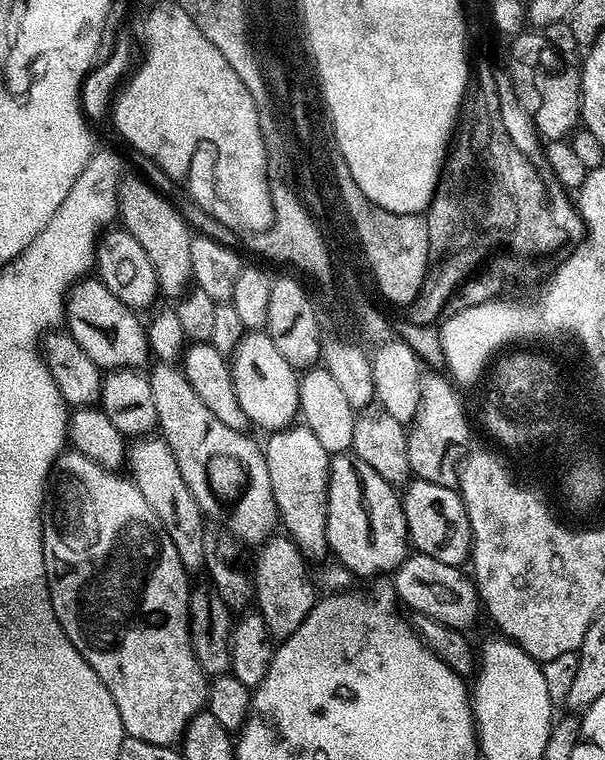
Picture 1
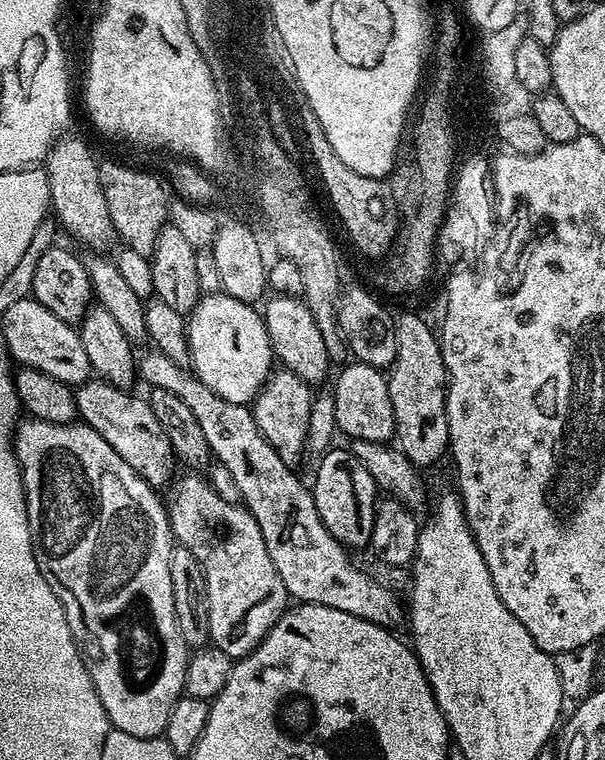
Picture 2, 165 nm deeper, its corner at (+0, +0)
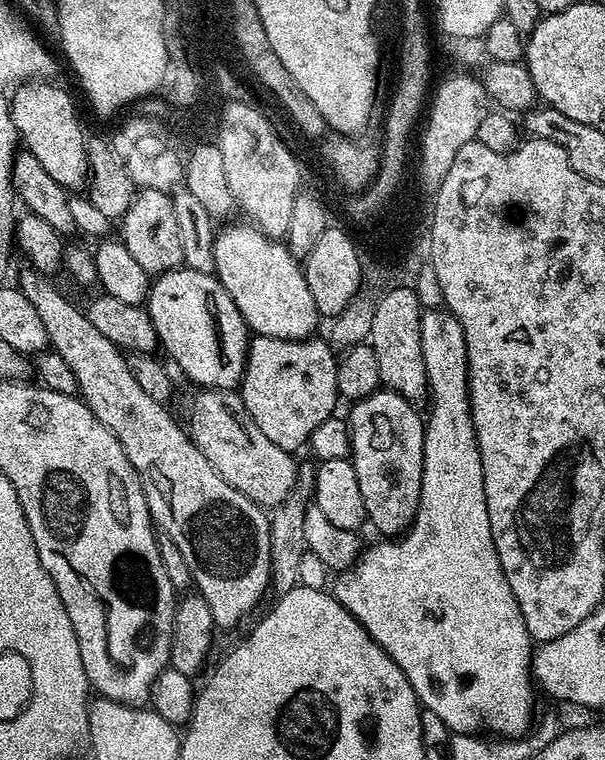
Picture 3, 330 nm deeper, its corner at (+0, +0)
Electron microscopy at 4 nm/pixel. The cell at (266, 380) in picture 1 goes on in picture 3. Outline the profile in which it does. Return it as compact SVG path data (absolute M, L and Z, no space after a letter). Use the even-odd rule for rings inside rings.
M183 266L161 272L151 281L146 311L152 319L159 347L168 351L167 359L182 366L192 384L232 390L244 379L250 329L213 273Z

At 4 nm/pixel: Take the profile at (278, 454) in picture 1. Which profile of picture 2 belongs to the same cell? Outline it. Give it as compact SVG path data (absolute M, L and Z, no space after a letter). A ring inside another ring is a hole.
M276 370L269 375L268 383L261 388L250 405L258 430L262 430L266 442L274 446L282 462L289 466L296 466L300 455L303 457L308 447L308 427L313 399L313 389L301 376L287 370Z

